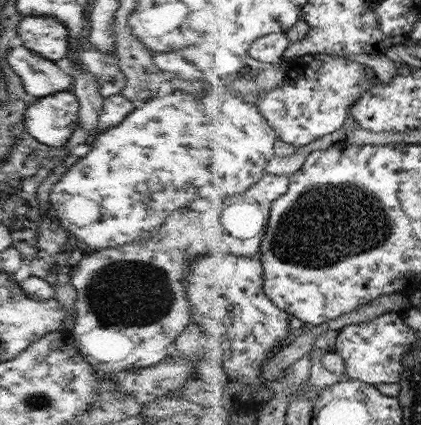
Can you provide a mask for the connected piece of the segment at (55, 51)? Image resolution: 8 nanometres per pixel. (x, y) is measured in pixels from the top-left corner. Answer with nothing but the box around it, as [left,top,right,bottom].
[19,16,69,64]

